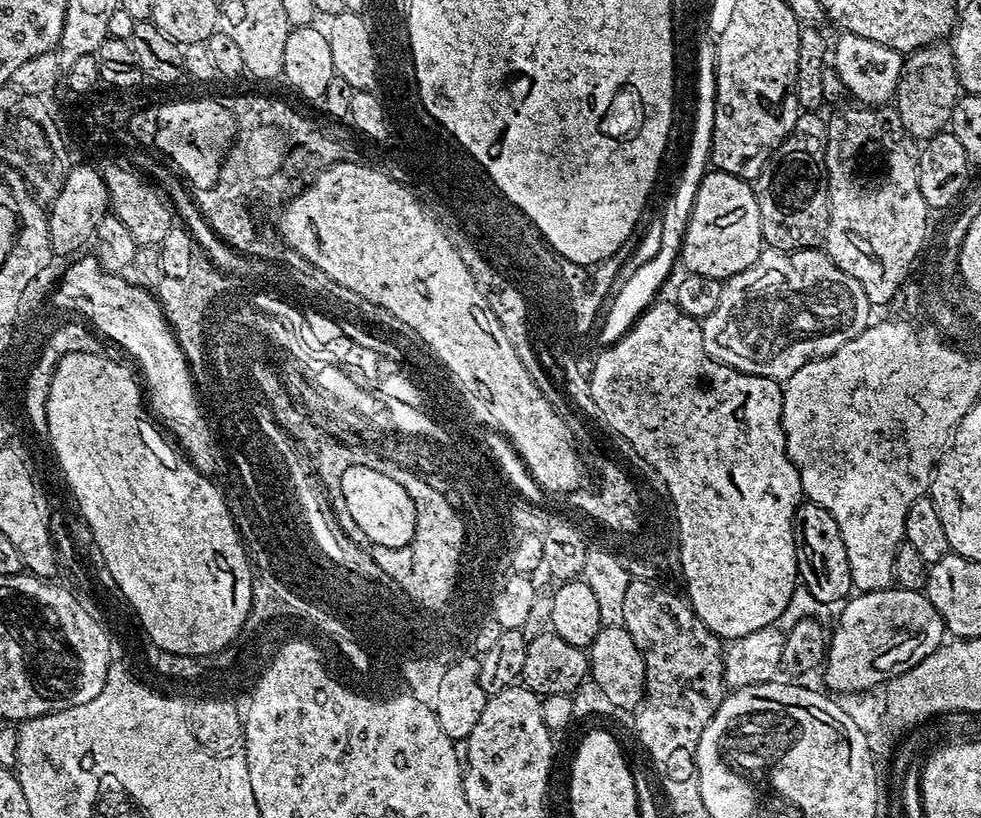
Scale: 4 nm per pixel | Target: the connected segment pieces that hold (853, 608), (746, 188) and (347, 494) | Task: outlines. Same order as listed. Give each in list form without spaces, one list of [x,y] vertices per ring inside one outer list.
[[[899,586],[861,592],[853,595],[840,610],[836,629],[830,632],[828,654],[822,668],[825,680],[836,694],[879,689],[892,677],[934,654],[934,650],[946,640],[942,614],[934,610],[924,592]]]
[[[708,170],[697,188],[696,200],[689,214],[688,228],[680,245],[679,259],[687,271],[720,281],[758,262],[764,239],[758,218],[758,202],[752,184],[734,174]]]
[[[350,465],[339,479],[343,497],[346,498],[351,516],[358,522],[359,528],[371,543],[404,550],[408,547],[410,538],[414,538],[416,507],[410,494],[406,494],[406,490],[402,490],[398,482],[394,482],[391,474],[387,471],[379,472],[378,468]]]

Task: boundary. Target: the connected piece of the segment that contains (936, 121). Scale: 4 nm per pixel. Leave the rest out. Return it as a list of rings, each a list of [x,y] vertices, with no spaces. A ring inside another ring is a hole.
[[[947,43],[927,44],[904,61],[904,73],[896,87],[894,107],[904,129],[913,140],[923,142],[948,128],[954,102],[962,95],[952,49]]]

